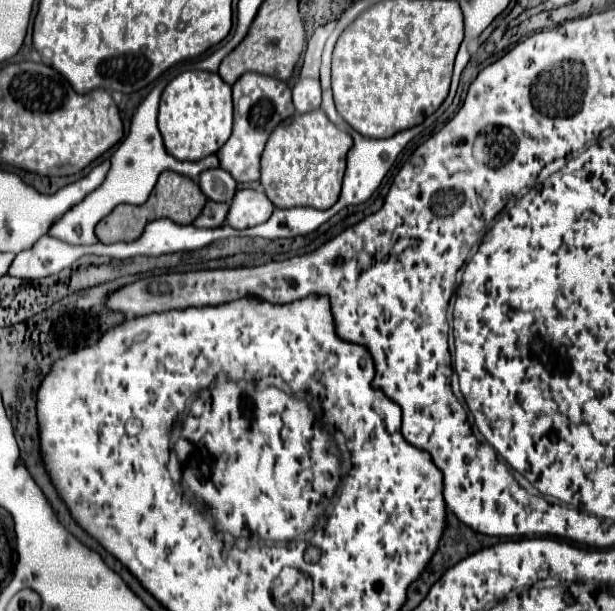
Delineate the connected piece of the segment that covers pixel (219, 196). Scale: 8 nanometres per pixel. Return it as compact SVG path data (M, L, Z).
M221 167L201 173L199 187L207 195L207 199L217 201L217 203L231 203L235 191L237 191L235 179L227 171L223 171Z

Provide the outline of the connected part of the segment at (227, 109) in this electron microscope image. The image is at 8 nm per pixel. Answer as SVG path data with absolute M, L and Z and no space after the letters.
M185 71L177 75L161 95L159 131L165 149L179 161L199 161L213 155L229 139L233 127L231 87L209 71Z

